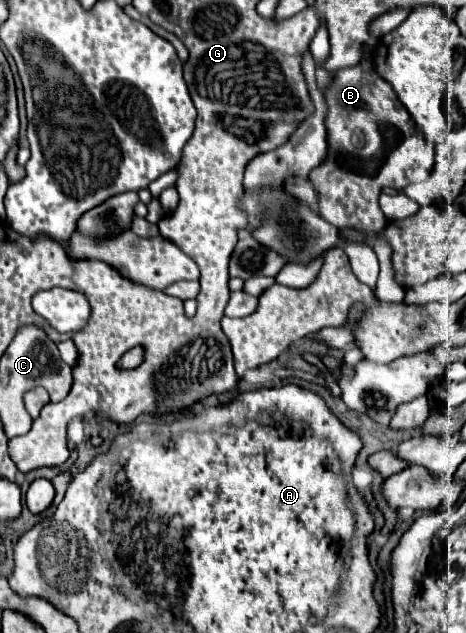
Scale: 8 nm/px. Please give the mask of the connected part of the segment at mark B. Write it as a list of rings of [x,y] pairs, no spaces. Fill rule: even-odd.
[[[362,60],[354,68],[336,72],[324,98],[328,104],[326,126],[332,138],[328,142],[332,154],[328,154],[322,166],[310,172],[310,182],[318,192],[320,214],[340,230],[382,230],[384,214],[380,214],[378,206],[380,188],[390,186],[402,190],[412,184],[416,180],[420,154],[424,150],[434,150],[434,146],[420,136],[412,116],[394,96],[390,84],[374,72],[372,60]]]

